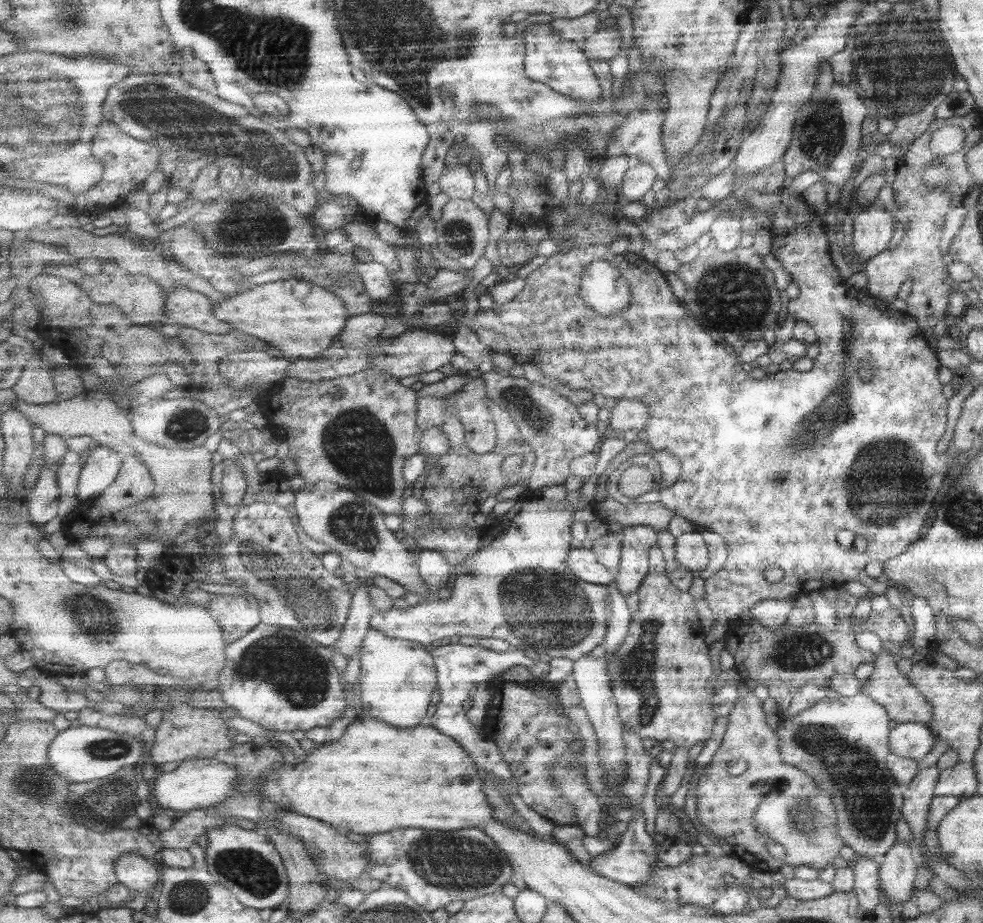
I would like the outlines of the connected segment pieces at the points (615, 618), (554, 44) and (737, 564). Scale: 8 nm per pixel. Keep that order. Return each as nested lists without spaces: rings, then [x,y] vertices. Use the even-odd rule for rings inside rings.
[[[611,584],[609,588],[611,588],[611,612],[609,612],[609,634],[605,640],[607,658],[621,648],[633,622],[633,614],[631,608],[627,606],[625,594],[615,584]]]
[[[551,24],[529,26],[521,36],[527,40],[527,76],[531,76],[531,80],[551,84],[555,92],[563,92],[585,104],[597,102],[603,96],[603,86],[595,76],[597,72],[593,70],[591,58],[583,52],[581,42],[561,38]]]
[[[749,188],[745,192],[745,196],[741,198],[745,200],[751,210],[755,214],[771,214],[769,216],[769,224],[773,226],[769,230],[771,234],[771,256],[775,260],[779,260],[781,268],[791,276],[791,282],[795,282],[799,286],[799,294],[785,304],[785,314],[791,316],[795,322],[803,322],[807,324],[811,330],[815,330],[817,336],[817,344],[819,344],[819,354],[813,358],[813,366],[809,372],[795,372],[795,370],[787,370],[787,372],[775,372],[775,374],[767,374],[761,380],[753,380],[749,378],[743,370],[741,370],[741,362],[737,362],[735,354],[729,350],[729,346],[721,346],[721,340],[713,340],[711,332],[705,332],[703,326],[699,326],[689,314],[689,310],[679,302],[681,298],[677,298],[665,278],[665,274],[657,268],[657,264],[651,264],[649,260],[645,260],[639,254],[627,254],[625,252],[625,278],[631,282],[631,292],[635,296],[635,300],[629,304],[629,310],[625,310],[619,316],[597,316],[589,306],[587,300],[583,300],[581,296],[581,288],[583,288],[583,278],[585,274],[589,274],[591,264],[595,260],[601,260],[605,256],[605,246],[591,246],[591,248],[577,248],[565,254],[555,254],[551,256],[541,268],[537,268],[535,272],[531,272],[527,276],[527,286],[525,290],[507,306],[493,306],[491,310],[481,310],[473,320],[469,320],[467,316],[459,320],[459,328],[461,326],[469,326],[473,332],[479,334],[481,342],[485,346],[489,346],[493,352],[499,354],[507,354],[513,356],[515,362],[521,366],[523,362],[535,364],[547,380],[555,382],[555,384],[565,384],[573,390],[585,390],[591,394],[601,394],[607,398],[617,398],[617,400],[639,400],[649,404],[651,412],[653,412],[653,420],[649,422],[647,432],[647,446],[651,446],[655,452],[667,452],[671,456],[675,456],[681,466],[683,466],[683,476],[681,480],[671,486],[671,488],[659,488],[657,492],[645,494],[641,498],[629,500],[629,496],[621,496],[621,504],[641,504],[641,502],[661,502],[665,504],[669,510],[673,510],[677,516],[685,518],[687,522],[691,522],[693,526],[699,524],[701,528],[705,528],[707,532],[715,532],[719,536],[723,536],[723,544],[727,550],[727,562],[723,564],[723,570],[719,570],[715,576],[711,576],[707,580],[707,602],[711,606],[711,610],[715,612],[715,626],[711,630],[711,634],[707,634],[707,646],[711,648],[711,644],[715,642],[723,642],[727,628],[731,628],[731,624],[735,624],[737,616],[743,610],[751,610],[755,604],[759,602],[767,602],[767,600],[795,600],[799,596],[807,596],[813,590],[833,590],[837,586],[843,586],[847,582],[861,582],[867,588],[867,596],[873,594],[885,594],[885,590],[889,588],[887,584],[875,582],[875,578],[869,578],[863,568],[867,562],[887,562],[899,554],[903,554],[913,542],[919,540],[919,536],[923,534],[923,526],[927,524],[927,512],[933,504],[935,494],[939,492],[945,476],[949,474],[949,468],[959,468],[959,462],[953,450],[949,450],[949,454],[937,454],[935,446],[939,442],[939,438],[945,432],[945,422],[947,422],[947,398],[943,396],[943,386],[937,380],[937,372],[941,368],[937,352],[929,346],[927,338],[923,336],[923,330],[917,328],[917,324],[911,320],[911,316],[907,316],[905,312],[897,312],[891,310],[889,304],[871,298],[867,292],[849,288],[847,284],[841,284],[839,274],[835,270],[835,264],[831,262],[829,256],[829,246],[827,246],[827,238],[821,226],[821,218],[815,218],[813,212],[807,208],[807,204],[803,202],[801,196],[791,196],[789,190],[779,188],[777,194],[765,194],[765,192],[757,192],[755,188]],[[859,366],[869,366],[873,370],[873,378],[869,382],[863,382],[859,378]],[[839,530],[851,530],[855,536],[865,540],[865,548],[863,552],[855,552],[855,548],[851,550],[843,550],[837,542],[835,542],[835,534]],[[767,568],[779,568],[783,570],[783,580],[779,584],[769,584],[763,578],[763,572]]]

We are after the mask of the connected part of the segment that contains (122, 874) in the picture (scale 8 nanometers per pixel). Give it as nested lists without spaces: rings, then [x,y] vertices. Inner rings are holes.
[[[129,852],[119,860],[117,874],[119,874],[119,884],[147,896],[151,896],[155,884],[163,880],[163,876],[159,876],[157,862],[147,860],[143,854],[137,852]]]

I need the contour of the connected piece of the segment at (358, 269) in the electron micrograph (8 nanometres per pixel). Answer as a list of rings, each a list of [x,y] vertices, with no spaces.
[[[353,256],[353,272],[361,276],[365,288],[367,288],[367,294],[373,298],[373,300],[383,300],[387,296],[393,294],[393,290],[399,290],[399,284],[393,284],[391,280],[391,272],[385,264],[379,264],[379,262],[363,262],[363,260],[357,260]]]

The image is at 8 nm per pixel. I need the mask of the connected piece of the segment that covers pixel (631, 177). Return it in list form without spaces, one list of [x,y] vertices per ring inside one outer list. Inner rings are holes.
[[[639,164],[635,168],[631,168],[625,174],[625,180],[621,184],[621,200],[625,202],[641,202],[641,198],[651,192],[655,180],[659,180],[657,172],[649,166],[649,164]]]

